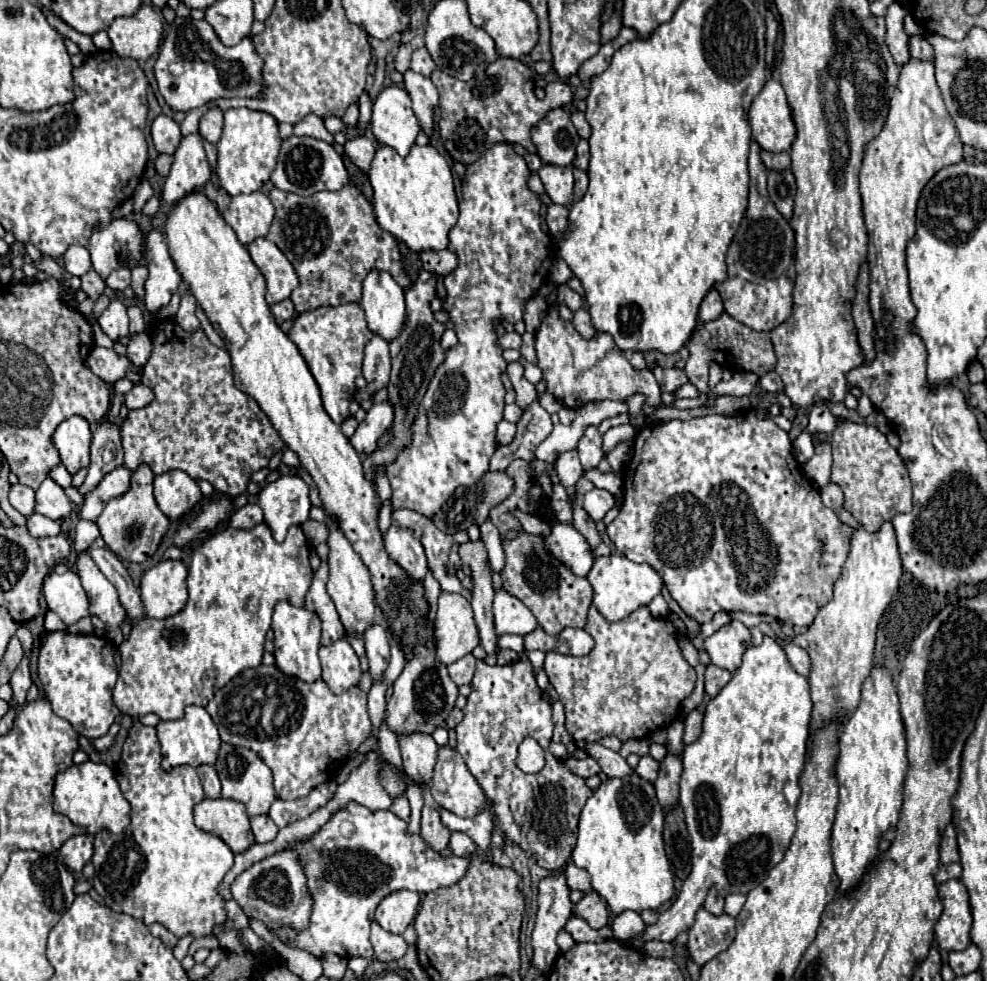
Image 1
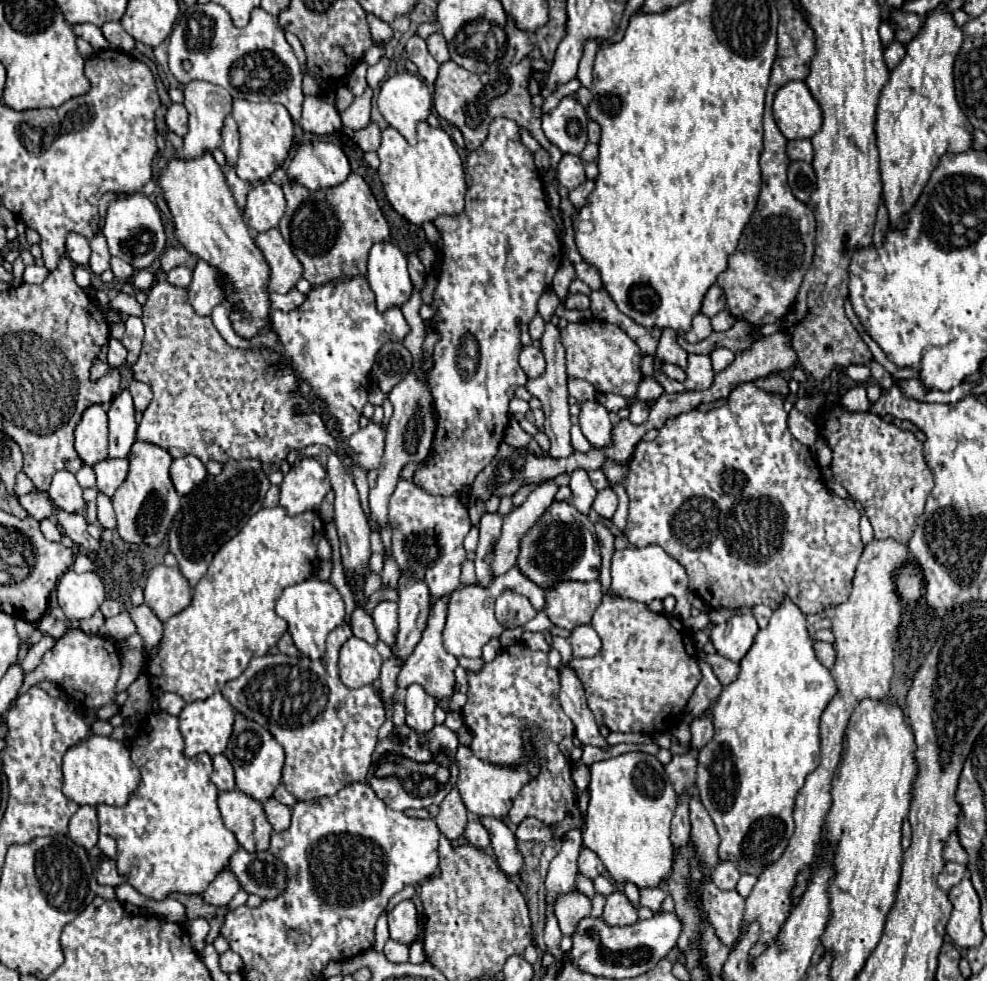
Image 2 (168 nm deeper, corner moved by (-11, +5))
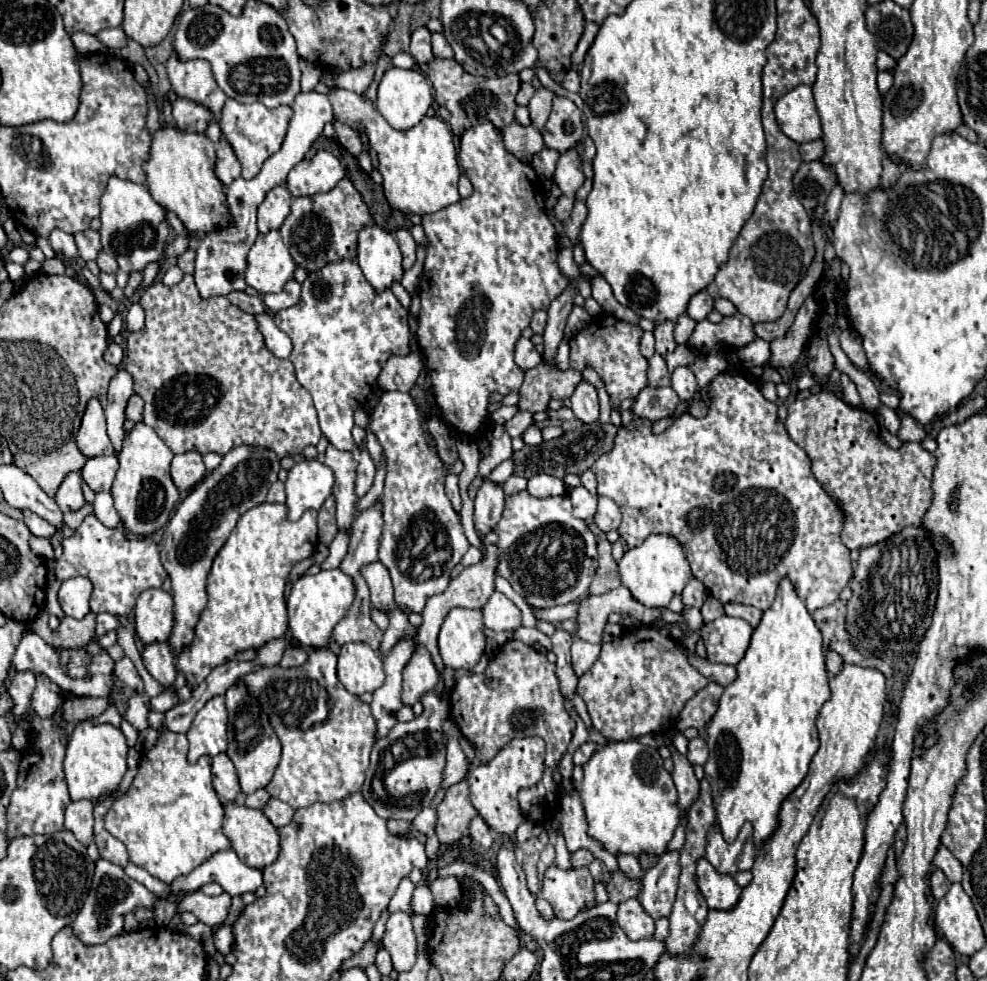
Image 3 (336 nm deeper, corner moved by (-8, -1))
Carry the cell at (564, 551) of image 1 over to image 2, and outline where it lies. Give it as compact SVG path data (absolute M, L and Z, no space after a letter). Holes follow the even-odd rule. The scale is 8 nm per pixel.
M554 501L552 507L538 519L538 523L526 533L520 545L518 557L520 571L532 579L538 587L550 587L556 581L594 581L598 579L600 553L594 533L594 523L576 511L566 501Z

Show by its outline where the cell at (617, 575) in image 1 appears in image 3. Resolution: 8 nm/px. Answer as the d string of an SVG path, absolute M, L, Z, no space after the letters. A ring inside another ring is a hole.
M663 533L649 535L639 547L627 549L623 559L619 561L619 573L621 583L629 587L631 595L645 607L667 607L669 601L679 595L685 585L693 579L681 543L673 535Z

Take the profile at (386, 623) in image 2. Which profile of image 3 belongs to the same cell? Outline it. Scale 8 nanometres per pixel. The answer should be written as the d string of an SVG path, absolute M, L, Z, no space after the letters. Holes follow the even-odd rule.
M367 563L361 567L361 575L365 577L369 589L371 589L371 603L379 611L391 611L395 605L393 601L393 585L387 567L383 563Z

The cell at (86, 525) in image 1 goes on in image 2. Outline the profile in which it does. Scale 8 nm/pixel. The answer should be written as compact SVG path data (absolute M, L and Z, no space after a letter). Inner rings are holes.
M98 493L98 521L104 529L116 529L116 515L112 509L112 501L102 493Z

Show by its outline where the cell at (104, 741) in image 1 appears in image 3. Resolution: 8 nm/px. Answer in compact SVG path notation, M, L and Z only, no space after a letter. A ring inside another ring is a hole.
M113 701L109 703L107 711L101 717L95 717L95 723L113 723L113 725L121 723L121 715L119 715L119 711L117 711L117 707L115 707Z

